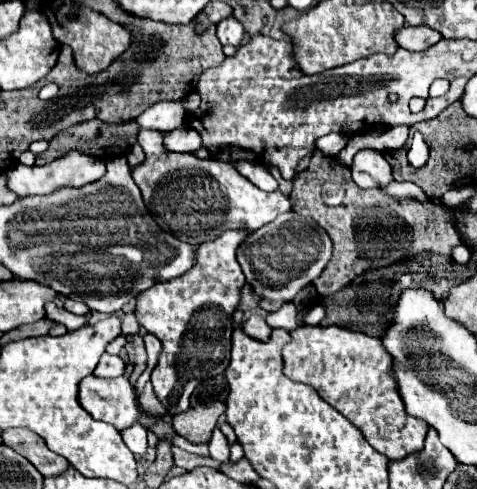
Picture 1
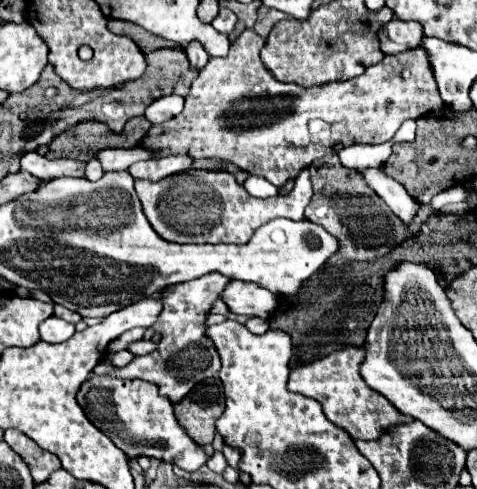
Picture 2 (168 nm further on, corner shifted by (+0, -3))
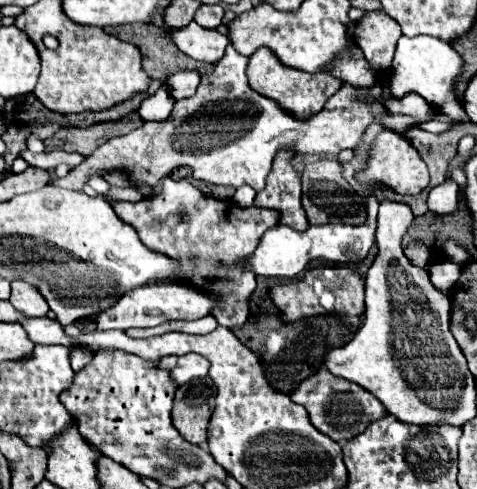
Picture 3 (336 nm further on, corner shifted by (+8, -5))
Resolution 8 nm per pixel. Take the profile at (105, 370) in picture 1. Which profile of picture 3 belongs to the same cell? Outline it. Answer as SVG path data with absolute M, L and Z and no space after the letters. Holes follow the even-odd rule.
M188 353L188 355L182 355L182 357L176 357L176 355L164 357L160 361L160 367L170 371L172 379L178 385L184 385L184 383L188 383L196 377L206 377L208 369L210 369L210 363L196 353Z

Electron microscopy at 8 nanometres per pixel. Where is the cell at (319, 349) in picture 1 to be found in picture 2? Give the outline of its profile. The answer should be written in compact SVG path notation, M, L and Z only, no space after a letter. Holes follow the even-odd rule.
M344 345L342 349L304 363L304 365L296 365L290 371L290 381L288 381L288 389L308 395L312 399L316 399L322 409L324 415L338 427L342 427L344 431L348 431L348 435L352 439L364 439L364 441L374 441L376 437L382 437L390 425L402 425L402 423L412 423L412 417L404 417L398 409L392 409L394 405L382 397L380 393L376 393L374 389L370 389L362 375L360 375L360 365L364 363L364 347L352 347L352 345Z

